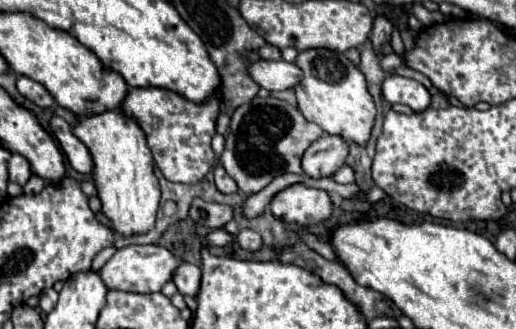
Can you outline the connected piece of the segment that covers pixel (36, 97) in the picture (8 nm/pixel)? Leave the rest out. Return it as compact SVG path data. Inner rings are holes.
M18 77L18 91L22 91L22 95L30 101L34 101L38 107L50 107L54 103L52 95L46 91L44 85L28 79L28 77Z

